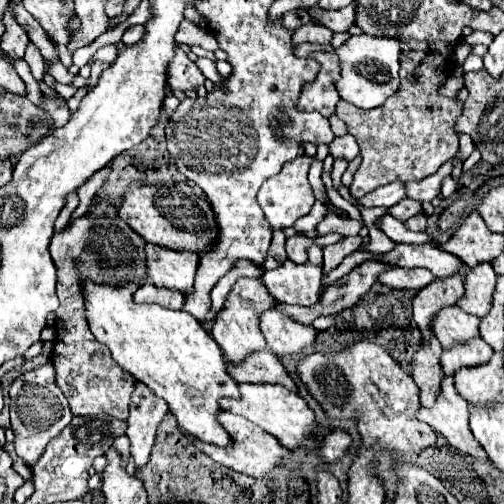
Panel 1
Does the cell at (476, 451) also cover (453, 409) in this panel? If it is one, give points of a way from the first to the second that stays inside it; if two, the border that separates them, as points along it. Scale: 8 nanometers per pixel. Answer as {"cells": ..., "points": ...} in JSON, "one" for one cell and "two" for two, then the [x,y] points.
{"cells":"one","points":[[463,429]]}

